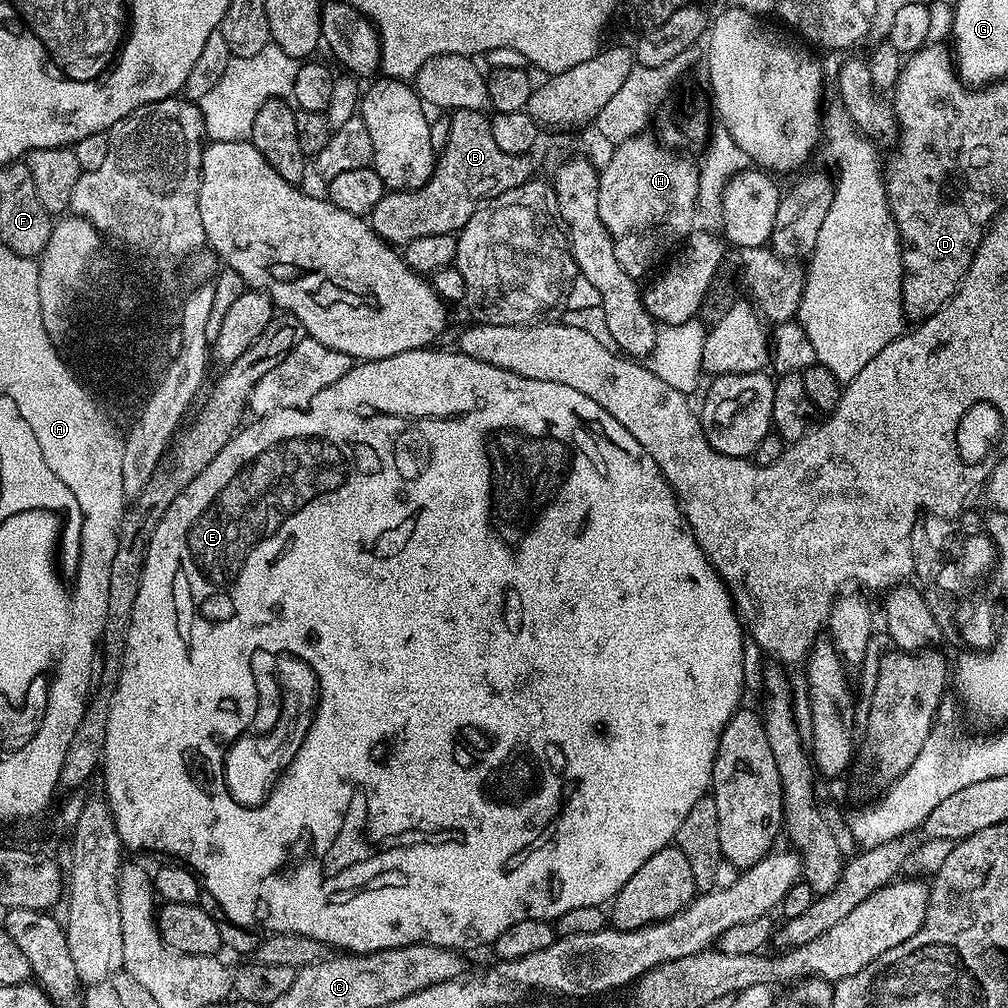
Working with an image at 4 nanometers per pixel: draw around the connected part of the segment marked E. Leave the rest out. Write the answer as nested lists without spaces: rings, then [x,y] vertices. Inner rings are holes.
[[[429,346],[429,347],[426,347],[426,348],[415,348],[415,349],[414,349],[414,350],[410,350],[410,351],[409,351],[409,352],[403,352],[403,353],[402,353],[402,354],[394,354],[394,355],[393,355],[393,356],[391,356],[391,357],[390,357],[390,358],[382,358],[382,359],[381,359],[381,360],[366,360],[366,361],[363,361],[363,362],[356,362],[356,363],[353,363],[353,366],[352,366],[352,369],[351,369],[351,370],[349,370],[349,372],[347,372],[347,373],[346,373],[346,374],[342,374],[342,378],[338,378],[338,382],[334,382],[334,386],[326,386],[326,390],[321,390],[321,392],[319,392],[319,393],[318,393],[318,394],[314,394],[314,398],[310,398],[310,402],[309,402],[309,403],[308,403],[308,404],[306,404],[306,405],[304,405],[304,407],[303,407],[303,408],[291,408],[291,409],[290,409],[290,410],[278,410],[278,411],[277,411],[277,412],[275,412],[275,413],[274,413],[274,414],[270,414],[270,415],[269,415],[269,416],[261,416],[261,417],[259,417],[259,418],[256,418],[256,419],[253,419],[253,420],[252,420],[252,421],[251,421],[251,422],[252,422],[252,423],[253,423],[253,424],[252,424],[252,425],[250,425],[250,426],[249,426],[249,428],[247,428],[247,426],[244,426],[244,427],[241,427],[241,428],[240,428],[240,429],[239,429],[239,431],[237,431],[237,433],[236,433],[236,435],[235,435],[235,436],[233,436],[233,438],[232,438],[232,441],[230,441],[230,442],[229,442],[229,444],[227,444],[227,445],[226,445],[226,446],[222,446],[222,450],[218,450],[218,458],[214,458],[214,462],[210,462],[210,466],[206,466],[206,470],[202,470],[202,474],[198,474],[198,478],[194,478],[194,482],[190,482],[190,486],[186,486],[186,487],[185,487],[185,488],[183,488],[183,490],[181,490],[181,491],[180,491],[180,493],[179,493],[179,494],[178,494],[178,498],[174,498],[174,502],[170,502],[170,510],[166,510],[166,514],[162,514],[162,522],[158,522],[158,526],[157,526],[157,527],[156,527],[156,529],[155,529],[155,530],[154,530],[154,534],[153,534],[153,535],[152,535],[152,537],[151,537],[151,538],[150,538],[150,546],[149,546],[149,547],[148,547],[148,553],[147,553],[147,554],[146,554],[146,562],[145,562],[145,563],[144,563],[144,569],[143,569],[143,570],[142,570],[142,574],[141,574],[141,575],[140,575],[140,585],[139,585],[139,586],[138,586],[138,598],[136,598],[136,599],[135,599],[135,601],[134,601],[134,610],[133,610],[133,614],[132,614],[132,617],[131,617],[131,618],[130,618],[130,626],[129,626],[129,627],[128,627],[128,637],[127,637],[127,638],[126,638],[126,646],[125,646],[125,656],[124,656],[124,661],[123,661],[123,662],[122,662],[122,668],[121,668],[121,678],[120,678],[120,681],[119,681],[119,682],[118,682],[118,684],[117,684],[117,690],[116,690],[116,693],[115,693],[115,694],[114,694],[114,696],[113,696],[113,702],[112,702],[112,705],[111,705],[111,706],[110,706],[110,712],[109,712],[109,721],[108,721],[108,722],[106,722],[106,736],[105,736],[105,744],[104,744],[104,754],[103,754],[103,757],[102,757],[102,769],[103,769],[103,768],[104,768],[104,792],[105,792],[105,793],[104,793],[104,792],[103,792],[103,795],[104,795],[104,796],[105,796],[105,797],[106,797],[106,799],[107,799],[107,801],[108,801],[108,809],[109,809],[109,810],[110,810],[110,814],[111,814],[111,815],[112,815],[112,817],[113,817],[113,818],[114,818],[114,826],[115,826],[115,827],[116,827],[116,829],[117,829],[117,830],[118,830],[118,838],[119,838],[119,839],[120,839],[120,842],[121,842],[121,845],[123,845],[123,847],[124,847],[124,848],[125,848],[125,849],[127,849],[127,851],[128,851],[128,848],[129,848],[129,850],[130,850],[130,851],[132,851],[132,852],[149,852],[149,854],[150,854],[150,855],[152,855],[152,856],[164,856],[164,857],[160,857],[160,858],[163,858],[163,859],[164,859],[164,860],[165,860],[165,861],[167,861],[167,863],[169,863],[169,864],[177,864],[177,865],[178,865],[178,867],[179,867],[179,868],[187,868],[187,869],[188,869],[188,871],[190,871],[190,872],[194,872],[194,873],[196,873],[196,875],[197,875],[197,877],[198,877],[198,879],[199,879],[199,881],[200,881],[200,883],[201,883],[201,885],[202,885],[202,888],[203,888],[203,891],[206,891],[206,892],[208,892],[208,893],[210,893],[210,895],[212,895],[212,896],[213,896],[213,897],[214,897],[214,898],[215,898],[215,899],[216,899],[216,905],[217,905],[217,906],[218,906],[218,907],[220,907],[220,911],[221,911],[221,913],[222,913],[222,914],[223,914],[223,916],[224,916],[224,917],[226,917],[226,918],[227,918],[227,920],[232,920],[232,921],[233,921],[233,922],[235,922],[235,923],[236,923],[236,924],[237,924],[237,925],[238,925],[238,926],[242,926],[242,927],[243,927],[243,928],[251,928],[251,929],[253,929],[253,930],[261,930],[261,929],[260,929],[260,928],[265,928],[265,929],[264,929],[264,930],[263,930],[263,931],[264,931],[264,932],[265,932],[265,933],[268,933],[268,934],[271,934],[271,933],[274,933],[274,932],[289,932],[289,933],[290,933],[290,934],[302,934],[302,935],[303,935],[303,936],[305,936],[305,937],[306,937],[306,938],[314,938],[314,939],[315,939],[315,940],[317,940],[317,941],[318,941],[318,942],[322,942],[322,943],[323,943],[323,944],[324,944],[324,945],[326,945],[326,946],[331,946],[331,947],[332,947],[332,944],[333,944],[333,946],[334,946],[334,947],[336,947],[336,948],[333,948],[333,949],[336,949],[336,950],[343,950],[343,951],[344,951],[344,952],[345,952],[345,953],[348,953],[348,954],[363,954],[363,953],[366,953],[366,952],[381,952],[381,951],[382,951],[382,950],[386,950],[386,949],[387,949],[387,948],[401,948],[401,947],[402,947],[402,946],[406,946],[406,945],[407,945],[407,944],[432,944],[432,945],[434,945],[434,946],[435,946],[435,948],[450,948],[450,949],[453,949],[453,950],[465,950],[465,949],[464,949],[464,948],[476,948],[476,947],[478,947],[478,946],[479,946],[479,944],[488,944],[488,946],[492,946],[492,945],[495,945],[495,943],[496,943],[496,939],[497,939],[497,938],[498,938],[498,934],[503,934],[503,933],[504,933],[504,932],[505,932],[505,931],[506,931],[506,929],[507,929],[507,928],[509,928],[509,926],[514,926],[514,922],[522,922],[522,921],[523,921],[523,920],[546,920],[546,921],[549,921],[549,922],[555,922],[555,921],[556,921],[556,920],[557,920],[557,918],[558,918],[558,917],[560,917],[560,916],[561,916],[561,915],[562,915],[562,914],[566,914],[566,910],[578,910],[578,906],[594,906],[594,907],[595,907],[595,908],[599,908],[599,907],[601,907],[601,906],[604,906],[604,905],[607,905],[607,904],[608,904],[608,903],[609,903],[609,902],[611,902],[611,901],[613,901],[613,900],[614,900],[614,899],[615,899],[615,897],[616,897],[616,896],[617,896],[617,894],[619,894],[619,892],[620,892],[620,891],[621,891],[621,890],[622,890],[622,888],[623,888],[623,887],[624,887],[624,885],[625,885],[625,884],[626,884],[626,882],[628,882],[628,881],[630,881],[630,878],[632,878],[632,877],[633,877],[633,875],[634,875],[634,874],[635,874],[635,873],[637,873],[637,871],[638,871],[638,869],[640,869],[640,868],[641,868],[641,867],[642,867],[642,864],[643,864],[643,863],[644,863],[644,862],[646,862],[646,860],[647,860],[647,859],[648,859],[648,858],[650,858],[650,856],[651,856],[651,855],[652,855],[652,854],[657,854],[657,852],[658,852],[658,851],[660,851],[660,850],[662,850],[662,849],[663,849],[663,848],[666,848],[666,847],[669,847],[669,845],[671,845],[671,844],[672,844],[672,843],[673,843],[673,841],[675,841],[675,839],[676,839],[676,831],[677,831],[677,830],[678,830],[678,826],[682,826],[682,818],[686,818],[686,814],[690,814],[690,810],[691,810],[691,808],[692,808],[692,807],[694,807],[694,802],[698,802],[698,798],[702,798],[702,797],[703,797],[703,796],[705,796],[705,794],[706,794],[706,793],[707,793],[707,792],[708,792],[708,791],[709,791],[709,788],[710,788],[710,785],[711,785],[711,783],[712,783],[712,767],[713,767],[713,766],[714,766],[714,758],[715,758],[715,757],[716,757],[716,751],[717,751],[717,750],[718,750],[718,742],[719,742],[719,741],[720,741],[720,735],[721,735],[721,734],[722,734],[722,730],[723,730],[723,729],[724,729],[724,727],[725,727],[725,726],[726,726],[726,722],[727,722],[727,721],[728,721],[728,720],[729,720],[729,718],[730,718],[730,717],[732,717],[732,715],[733,715],[733,714],[734,714],[734,713],[736,713],[736,710],[737,710],[737,708],[739,708],[739,707],[741,707],[741,704],[742,704],[742,700],[740,700],[740,695],[742,695],[742,694],[743,694],[743,692],[744,692],[744,640],[745,640],[745,644],[746,644],[746,632],[745,632],[745,629],[744,629],[744,628],[743,628],[743,627],[742,627],[742,621],[741,621],[741,619],[740,619],[740,617],[739,617],[739,615],[738,615],[738,613],[737,613],[737,611],[736,611],[736,606],[735,606],[735,604],[733,604],[733,602],[732,602],[732,596],[731,596],[731,594],[730,594],[730,593],[729,593],[729,592],[728,592],[728,587],[727,587],[727,586],[726,586],[726,585],[725,585],[725,584],[724,584],[724,581],[723,581],[723,580],[721,580],[721,579],[720,579],[720,573],[719,573],[719,572],[717,572],[717,570],[716,570],[716,567],[715,567],[715,566],[714,566],[714,565],[712,565],[712,564],[711,564],[711,562],[709,562],[709,560],[708,560],[708,555],[706,555],[706,554],[705,554],[705,553],[704,553],[704,549],[703,549],[703,548],[700,548],[700,547],[699,547],[699,546],[698,546],[698,542],[697,542],[697,541],[696,541],[696,539],[695,539],[695,538],[694,538],[694,534],[693,534],[693,533],[692,533],[692,531],[691,531],[691,530],[690,530],[690,526],[689,526],[689,525],[688,525],[688,519],[687,519],[687,518],[686,518],[686,517],[685,517],[685,516],[684,516],[684,512],[683,512],[683,510],[681,510],[681,509],[680,509],[680,506],[679,506],[679,504],[677,504],[677,502],[676,502],[676,496],[675,496],[675,494],[674,494],[674,493],[673,493],[673,492],[672,492],[672,488],[671,488],[671,487],[670,487],[670,485],[668,485],[668,483],[667,483],[667,482],[666,482],[666,478],[665,478],[665,477],[664,477],[664,476],[663,476],[663,474],[661,474],[661,472],[660,472],[660,468],[659,468],[659,466],[658,466],[658,465],[656,465],[656,463],[655,463],[655,462],[654,462],[654,458],[650,458],[650,454],[646,454],[646,450],[645,450],[645,449],[644,449],[644,447],[642,447],[642,446],[641,446],[641,445],[640,445],[640,443],[639,443],[639,442],[638,442],[638,438],[634,438],[634,434],[630,434],[630,430],[626,430],[626,426],[622,426],[622,422],[618,422],[618,421],[617,421],[617,420],[616,420],[616,419],[615,419],[615,418],[610,418],[610,414],[609,414],[609,413],[608,413],[608,412],[607,412],[607,411],[606,411],[606,410],[602,410],[602,406],[598,406],[598,402],[594,402],[594,398],[586,398],[586,394],[578,394],[578,390],[570,390],[570,386],[562,386],[562,385],[561,385],[561,384],[559,384],[559,383],[558,383],[558,382],[542,382],[542,381],[541,381],[541,380],[539,380],[539,379],[538,379],[538,378],[522,378],[522,374],[514,374],[514,373],[513,373],[513,372],[511,372],[511,371],[510,371],[510,370],[502,370],[502,366],[494,366],[494,365],[493,365],[493,364],[491,364],[491,363],[490,363],[490,362],[486,362],[486,361],[485,361],[485,360],[475,360],[475,359],[474,359],[474,358],[470,358],[470,357],[469,357],[469,356],[468,356],[468,355],[467,355],[467,354],[465,354],[465,352],[461,352],[461,351],[459,351],[459,350],[453,350],[453,352],[439,352],[439,350],[438,350],[438,349],[436,349],[436,346]]]

